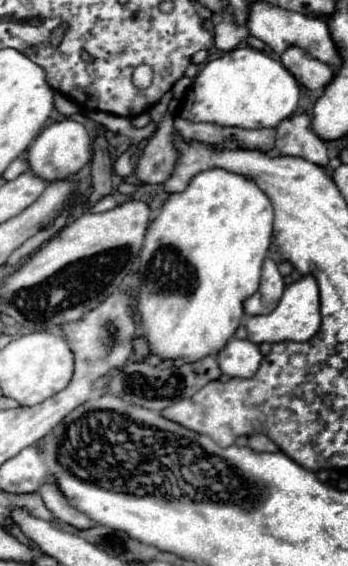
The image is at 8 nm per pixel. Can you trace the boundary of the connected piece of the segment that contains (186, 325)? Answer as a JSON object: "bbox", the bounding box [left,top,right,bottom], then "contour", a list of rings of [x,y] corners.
{"bbox":[138,168,272,362],"contour":[[[210,168],[204,172],[198,172],[186,186],[184,192],[176,192],[170,194],[160,210],[160,214],[150,222],[146,238],[144,238],[144,246],[140,250],[140,262],[138,262],[138,272],[140,272],[140,298],[138,298],[138,314],[142,320],[142,326],[146,330],[146,340],[150,344],[150,352],[158,354],[162,360],[174,360],[174,362],[194,362],[194,358],[204,358],[206,354],[216,354],[218,350],[222,350],[222,346],[226,346],[226,342],[234,336],[236,328],[240,326],[240,318],[244,314],[242,310],[242,302],[254,294],[254,290],[258,290],[260,286],[260,270],[262,270],[262,262],[266,258],[266,252],[270,248],[270,240],[272,240],[272,204],[268,200],[268,196],[246,176],[242,174],[234,174],[228,172],[224,168]]]}

